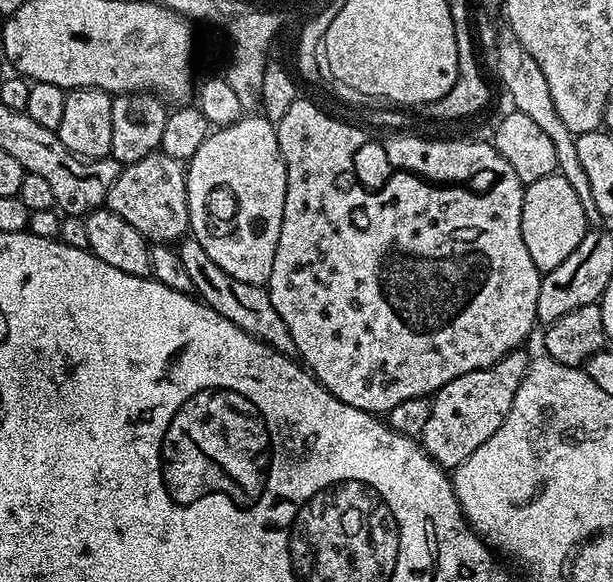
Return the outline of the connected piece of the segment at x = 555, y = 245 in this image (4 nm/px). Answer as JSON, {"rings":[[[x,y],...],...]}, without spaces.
{"rings":[[[560,172],[543,176],[543,180],[535,180],[525,186],[521,235],[537,270],[548,272],[559,268],[559,264],[563,264],[563,260],[567,260],[567,256],[571,256],[571,252],[579,248],[579,240],[583,240],[588,229],[590,225],[583,212],[583,204],[579,204],[575,188],[567,184],[567,180]]]}

